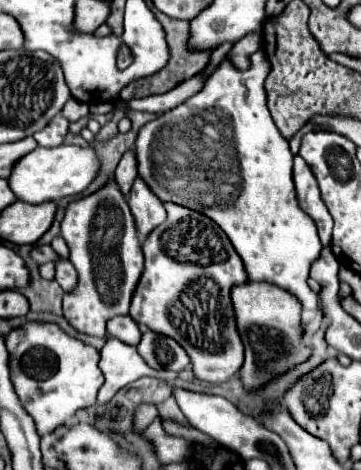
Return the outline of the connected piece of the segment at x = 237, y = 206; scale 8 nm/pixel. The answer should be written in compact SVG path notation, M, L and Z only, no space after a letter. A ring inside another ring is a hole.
M262 50L252 54L252 66L244 72L222 60L218 70L206 80L202 92L148 122L140 130L134 144L134 156L138 162L138 176L162 202L174 202L202 212L230 236L232 246L242 256L250 280L290 290L302 302L306 312L314 312L318 310L318 296L308 286L308 270L318 258L322 244L314 220L300 208L296 198L288 140L278 132L266 106L264 80L268 70L270 62Z

